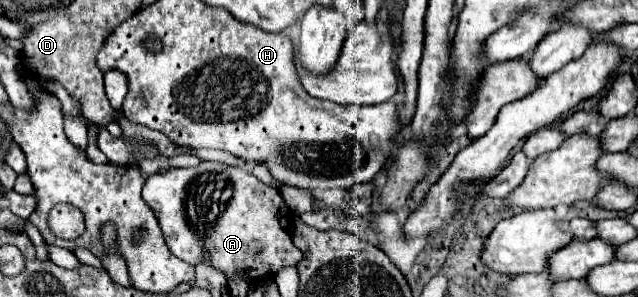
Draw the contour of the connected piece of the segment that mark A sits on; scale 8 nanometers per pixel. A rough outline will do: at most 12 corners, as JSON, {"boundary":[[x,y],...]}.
{"boundary":[[221,162],[145,182],[165,242],[227,278],[303,256],[275,188]]}

